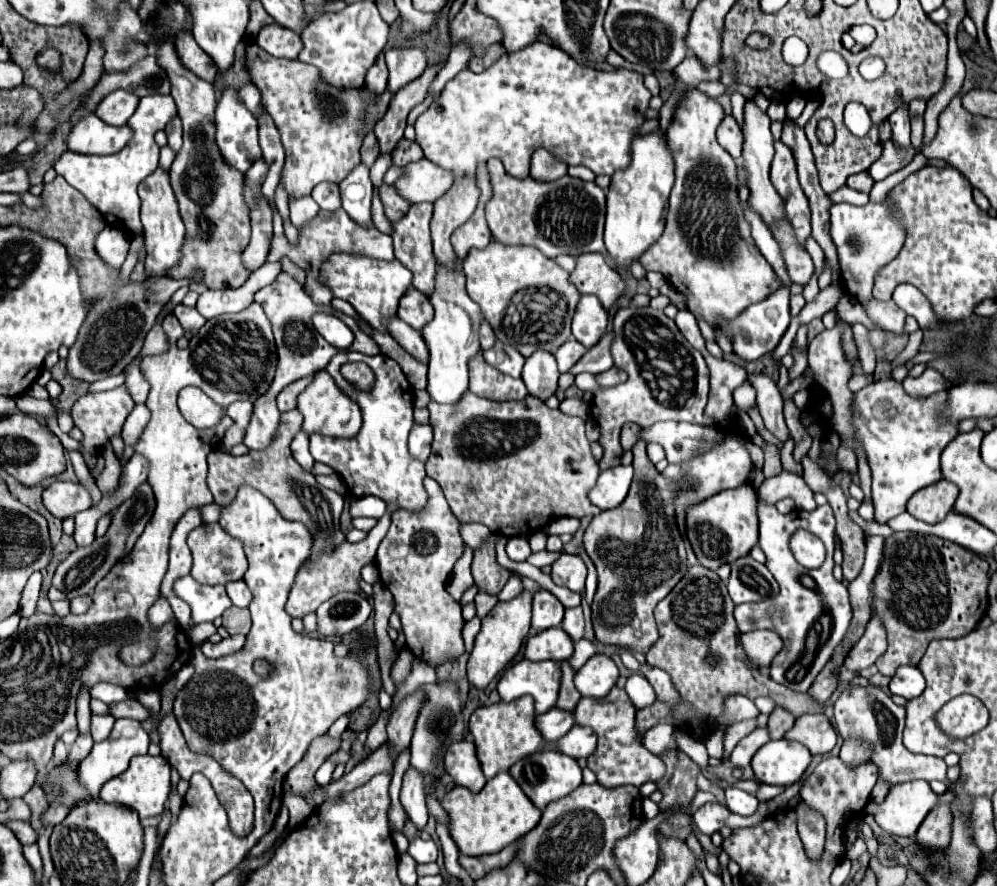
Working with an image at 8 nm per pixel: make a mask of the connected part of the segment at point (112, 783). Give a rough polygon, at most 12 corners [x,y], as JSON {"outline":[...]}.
{"outline":[[132,757],[100,799],[160,815],[170,793],[164,757]]}

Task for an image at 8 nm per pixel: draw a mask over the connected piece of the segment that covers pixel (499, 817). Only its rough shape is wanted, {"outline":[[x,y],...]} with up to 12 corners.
{"outline":[[508,773],[444,795],[464,855],[498,853],[542,815]]}

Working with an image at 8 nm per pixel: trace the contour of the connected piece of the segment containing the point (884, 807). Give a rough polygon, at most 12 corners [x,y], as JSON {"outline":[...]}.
{"outline":[[926,781],[900,783],[864,813],[888,835],[914,837],[938,801]]}

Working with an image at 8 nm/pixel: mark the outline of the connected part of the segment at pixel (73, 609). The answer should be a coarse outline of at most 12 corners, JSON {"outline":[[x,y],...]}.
{"outline":[[76,597],[70,601],[70,613],[78,615],[88,611],[92,599]]}

